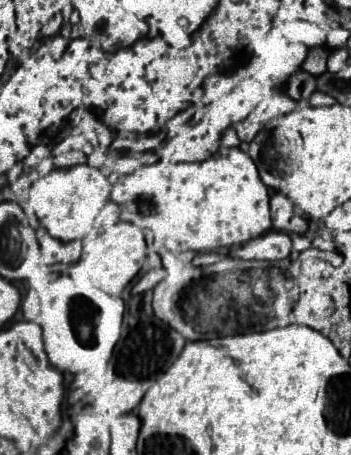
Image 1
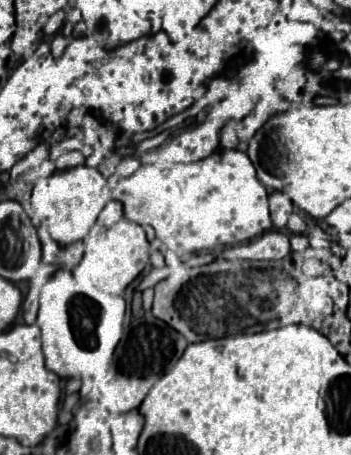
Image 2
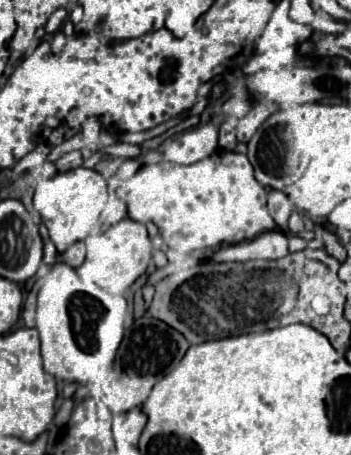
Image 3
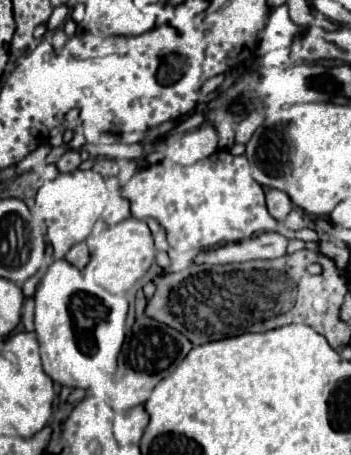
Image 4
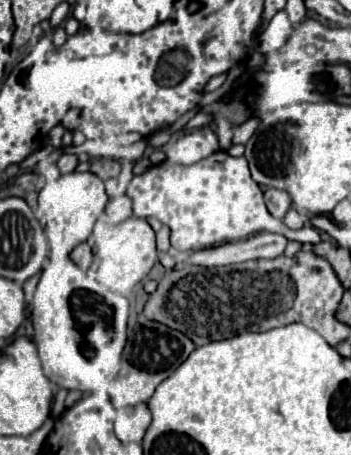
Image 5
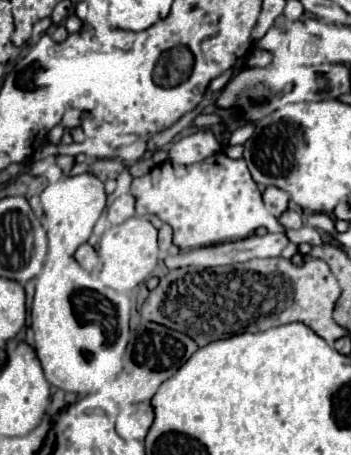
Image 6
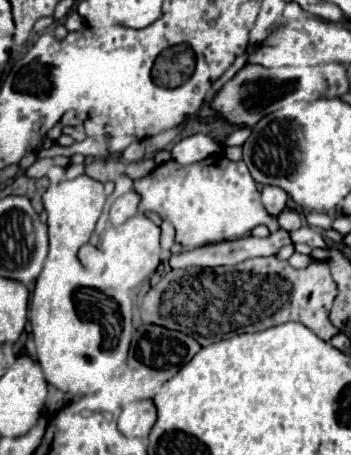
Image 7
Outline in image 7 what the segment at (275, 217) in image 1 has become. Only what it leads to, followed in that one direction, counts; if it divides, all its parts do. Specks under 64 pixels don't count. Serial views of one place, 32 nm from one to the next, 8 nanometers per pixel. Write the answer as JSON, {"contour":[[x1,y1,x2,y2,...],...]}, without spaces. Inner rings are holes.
{"contour":[[276,186,262,188,262,204,268,210,268,214,278,216,286,206,286,202,288,202,288,194,282,188,276,188]]}

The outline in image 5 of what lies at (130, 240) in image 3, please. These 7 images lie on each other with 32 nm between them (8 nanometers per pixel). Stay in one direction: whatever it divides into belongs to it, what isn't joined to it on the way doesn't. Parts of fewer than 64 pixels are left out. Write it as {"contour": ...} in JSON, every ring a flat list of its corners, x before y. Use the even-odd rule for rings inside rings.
{"contour":[[128,218,122,224,112,226,106,230,94,246,96,264,98,264,98,278,114,292,128,292,136,284,140,284,154,264,158,262,158,250,156,250,156,232,144,218]]}

